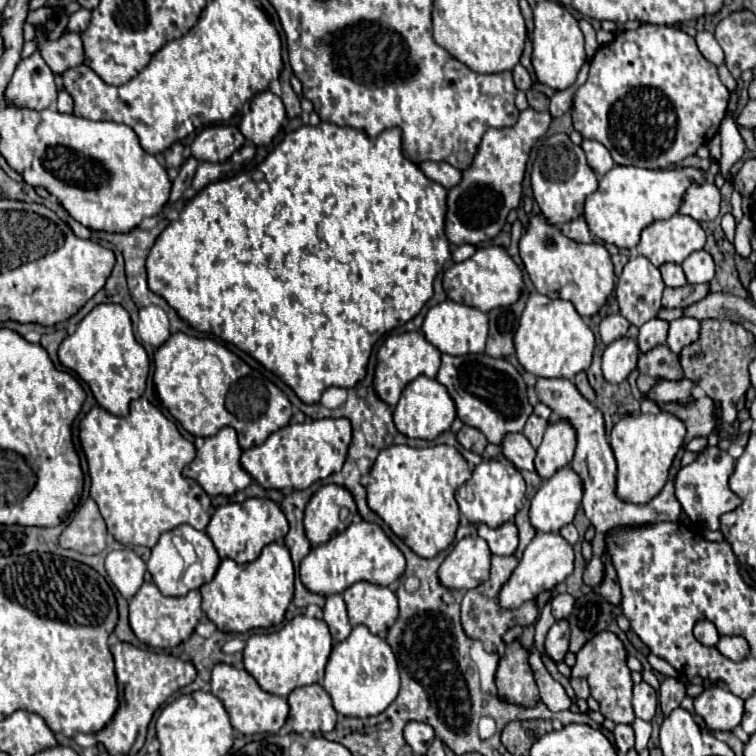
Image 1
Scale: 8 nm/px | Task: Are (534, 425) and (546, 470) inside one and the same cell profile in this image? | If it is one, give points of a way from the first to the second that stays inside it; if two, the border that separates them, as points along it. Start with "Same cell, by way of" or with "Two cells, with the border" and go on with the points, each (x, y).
Two cells, with the border (536, 448), (540, 446), (540, 443), (544, 438), (544, 433), (546, 432), (546, 429), (548, 428), (550, 421)

